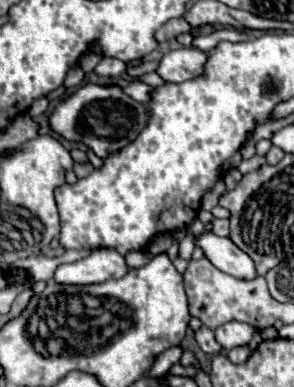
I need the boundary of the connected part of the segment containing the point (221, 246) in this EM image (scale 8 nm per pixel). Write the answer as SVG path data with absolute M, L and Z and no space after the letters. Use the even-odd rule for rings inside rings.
M194 219L188 229L194 233L194 237L198 237L196 245L202 247L202 251L206 253L206 259L214 267L238 279L258 277L254 261L244 251L240 251L228 237L218 237L214 233L202 233L204 225L200 219Z

